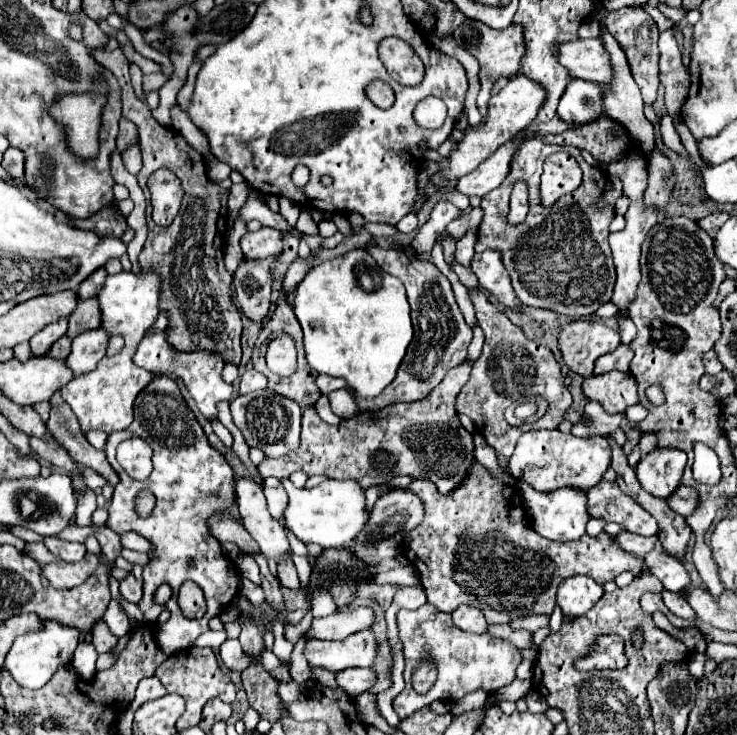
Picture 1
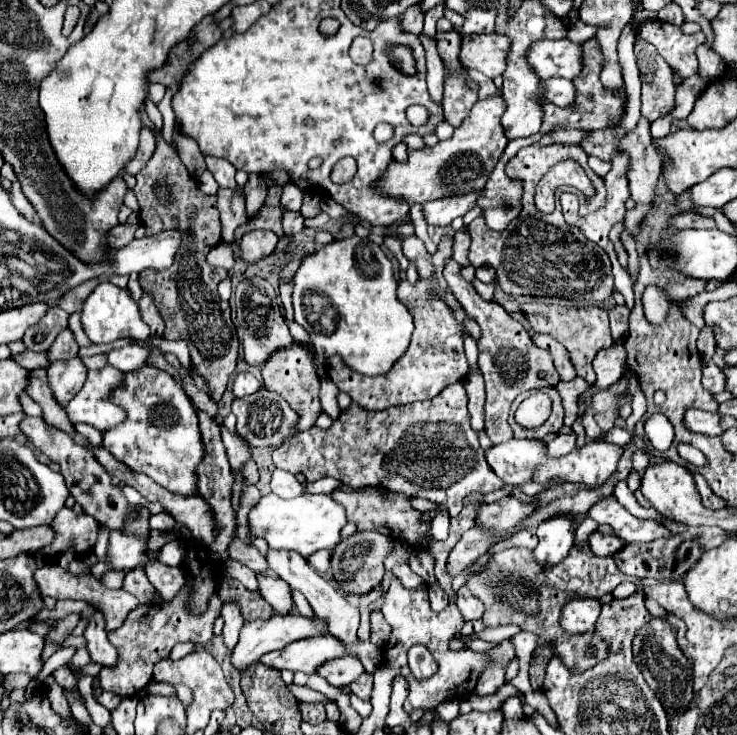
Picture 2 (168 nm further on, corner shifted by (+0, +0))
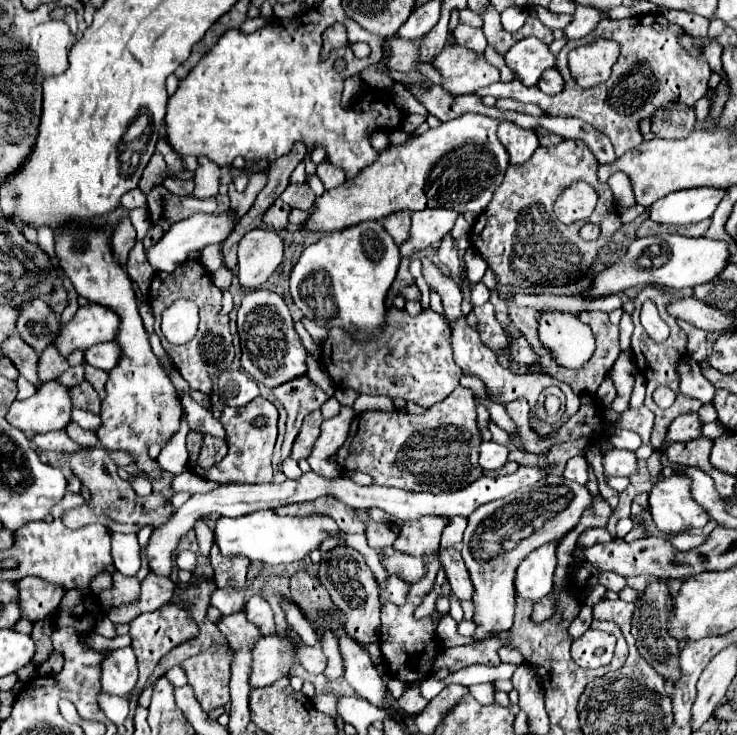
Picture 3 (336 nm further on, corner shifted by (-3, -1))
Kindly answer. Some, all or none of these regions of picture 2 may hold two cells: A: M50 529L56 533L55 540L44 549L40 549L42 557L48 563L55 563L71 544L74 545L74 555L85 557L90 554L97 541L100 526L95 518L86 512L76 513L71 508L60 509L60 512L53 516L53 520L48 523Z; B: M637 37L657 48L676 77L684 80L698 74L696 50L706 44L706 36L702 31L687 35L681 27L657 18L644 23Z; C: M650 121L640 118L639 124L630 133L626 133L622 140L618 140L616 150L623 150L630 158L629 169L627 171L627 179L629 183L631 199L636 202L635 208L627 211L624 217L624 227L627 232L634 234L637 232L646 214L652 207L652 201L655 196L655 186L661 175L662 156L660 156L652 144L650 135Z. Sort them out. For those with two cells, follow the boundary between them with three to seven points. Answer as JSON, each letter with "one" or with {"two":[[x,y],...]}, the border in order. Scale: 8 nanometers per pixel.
{"A":"one","B":"one","C":"one"}

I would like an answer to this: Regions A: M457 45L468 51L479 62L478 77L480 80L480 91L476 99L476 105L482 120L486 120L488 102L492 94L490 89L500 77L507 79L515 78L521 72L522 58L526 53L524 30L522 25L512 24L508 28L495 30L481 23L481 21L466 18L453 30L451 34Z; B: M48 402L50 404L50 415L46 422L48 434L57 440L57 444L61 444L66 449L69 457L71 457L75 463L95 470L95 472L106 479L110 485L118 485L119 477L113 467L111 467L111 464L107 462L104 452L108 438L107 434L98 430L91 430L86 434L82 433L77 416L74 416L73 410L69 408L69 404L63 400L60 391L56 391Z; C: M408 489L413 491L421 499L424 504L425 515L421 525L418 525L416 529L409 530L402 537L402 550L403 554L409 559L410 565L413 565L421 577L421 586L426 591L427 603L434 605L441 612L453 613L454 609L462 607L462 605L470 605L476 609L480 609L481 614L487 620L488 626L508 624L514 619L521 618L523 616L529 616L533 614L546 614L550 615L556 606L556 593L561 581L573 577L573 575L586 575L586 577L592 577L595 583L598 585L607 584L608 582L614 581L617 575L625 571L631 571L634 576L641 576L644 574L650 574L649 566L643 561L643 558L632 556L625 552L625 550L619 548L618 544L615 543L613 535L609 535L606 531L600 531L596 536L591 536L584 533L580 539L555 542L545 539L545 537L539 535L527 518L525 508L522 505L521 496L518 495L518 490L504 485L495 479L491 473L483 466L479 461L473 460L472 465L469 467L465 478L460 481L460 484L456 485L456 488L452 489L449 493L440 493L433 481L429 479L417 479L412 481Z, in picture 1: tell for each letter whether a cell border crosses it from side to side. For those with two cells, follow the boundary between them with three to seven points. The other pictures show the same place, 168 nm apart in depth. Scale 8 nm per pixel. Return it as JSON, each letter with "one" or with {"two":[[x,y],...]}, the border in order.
{"A":"one","B":{"two":[[86,434],[86,440],[94,448],[103,450]]},"C":"one"}

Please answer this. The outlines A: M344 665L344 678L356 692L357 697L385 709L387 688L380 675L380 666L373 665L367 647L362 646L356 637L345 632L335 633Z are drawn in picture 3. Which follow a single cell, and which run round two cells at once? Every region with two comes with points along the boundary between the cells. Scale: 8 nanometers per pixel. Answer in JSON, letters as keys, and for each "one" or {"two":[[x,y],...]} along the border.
{"A":"one"}

